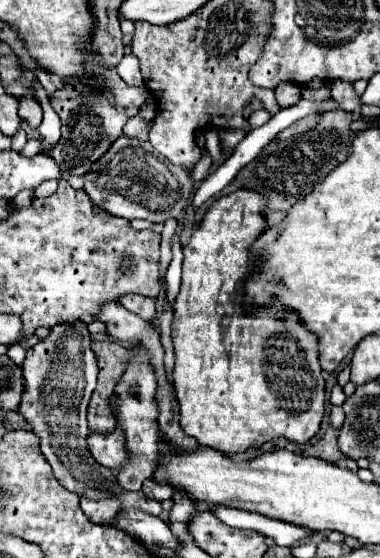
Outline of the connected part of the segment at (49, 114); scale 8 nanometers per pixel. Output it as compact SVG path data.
M39 82L37 84L37 94L39 94L39 104L43 108L43 122L39 126L39 142L41 142L41 150L39 152L47 152L49 148L53 148L59 138L61 138L61 120L57 116L57 112L51 108L51 102L47 98L47 92L41 88Z

